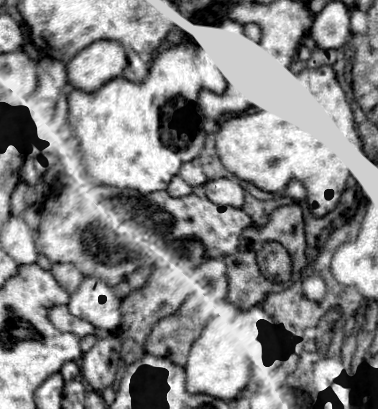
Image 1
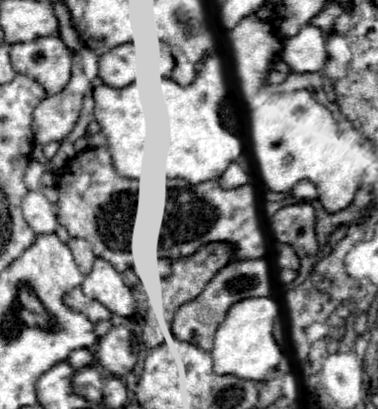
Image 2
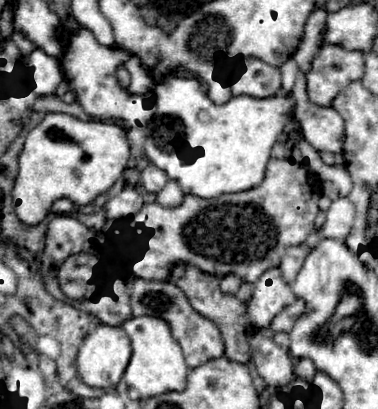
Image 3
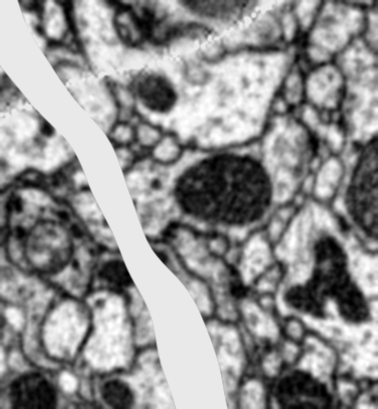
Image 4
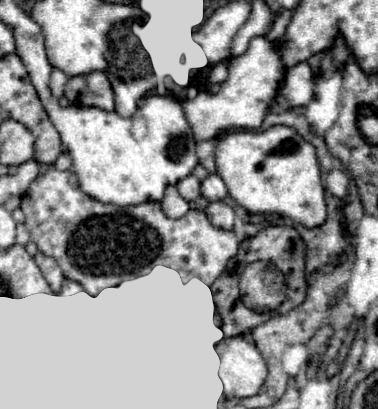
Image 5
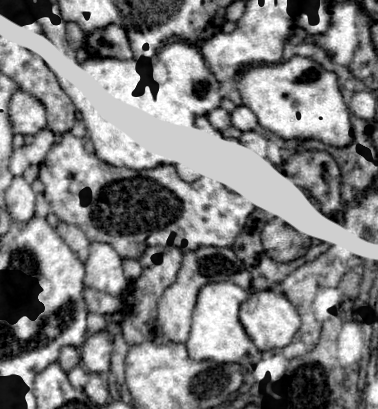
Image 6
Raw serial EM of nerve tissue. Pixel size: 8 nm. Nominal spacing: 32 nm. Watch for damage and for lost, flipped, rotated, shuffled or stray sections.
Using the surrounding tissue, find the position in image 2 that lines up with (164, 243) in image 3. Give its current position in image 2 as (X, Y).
(236, 224)

